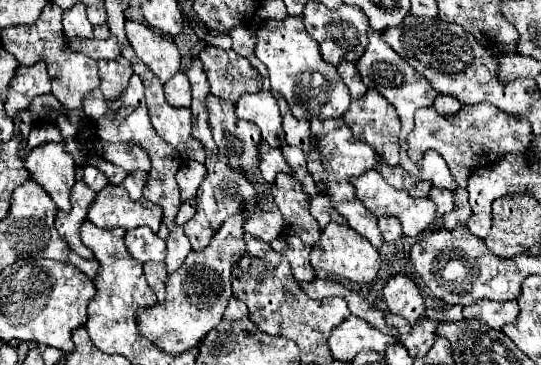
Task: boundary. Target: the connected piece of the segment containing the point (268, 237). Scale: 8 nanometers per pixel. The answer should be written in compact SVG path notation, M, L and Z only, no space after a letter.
M257 210L257 214L253 214L247 222L245 222L245 232L253 234L255 238L261 238L265 242L275 240L283 230L283 218L281 212L263 212Z

